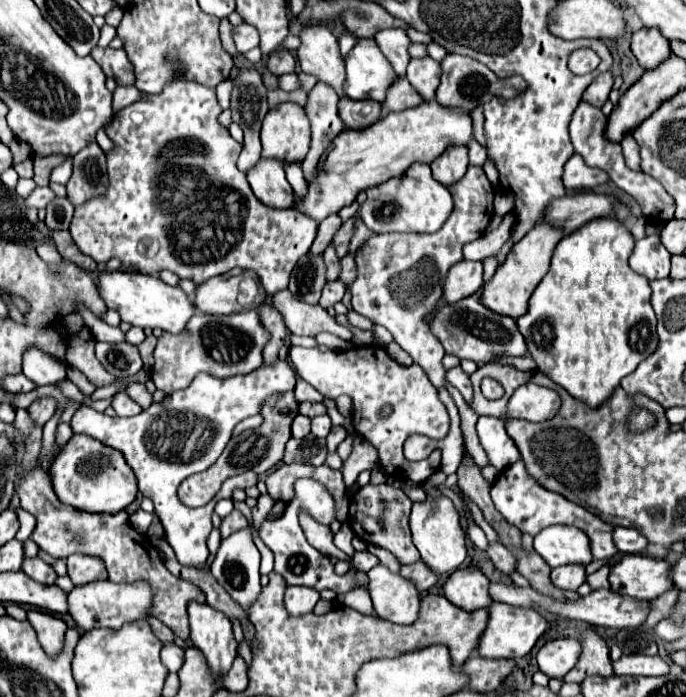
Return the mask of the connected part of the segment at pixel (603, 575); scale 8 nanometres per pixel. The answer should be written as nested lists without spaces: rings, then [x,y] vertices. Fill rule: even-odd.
[[[605,565],[595,573],[588,575],[587,582],[594,590],[598,590],[601,588],[610,588],[610,584],[608,581],[609,572],[610,572],[610,567]]]

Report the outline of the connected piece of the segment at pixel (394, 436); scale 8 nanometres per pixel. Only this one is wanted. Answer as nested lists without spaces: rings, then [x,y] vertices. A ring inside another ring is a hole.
[[[291,346],[289,348],[289,360],[297,372],[299,378],[303,378],[305,382],[309,382],[315,390],[319,390],[325,398],[337,398],[341,394],[347,394],[353,400],[353,428],[359,436],[363,436],[367,442],[371,442],[377,452],[379,452],[379,466],[385,474],[391,476],[399,476],[403,474],[405,480],[411,480],[415,484],[423,484],[435,470],[439,470],[441,464],[441,450],[433,450],[429,454],[427,460],[421,462],[409,462],[403,456],[403,442],[407,440],[409,434],[425,434],[433,440],[441,440],[447,436],[449,432],[449,414],[447,408],[443,406],[443,402],[437,396],[437,388],[431,386],[427,374],[423,370],[419,370],[419,366],[411,364],[411,366],[401,366],[397,364],[385,348],[381,346],[357,346],[357,348],[349,348],[349,350],[327,350],[321,352],[317,348],[301,348],[301,346]],[[383,404],[391,404],[393,412],[389,418],[379,418],[379,410]]]

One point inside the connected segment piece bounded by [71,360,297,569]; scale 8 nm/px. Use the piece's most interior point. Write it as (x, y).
(186, 433)

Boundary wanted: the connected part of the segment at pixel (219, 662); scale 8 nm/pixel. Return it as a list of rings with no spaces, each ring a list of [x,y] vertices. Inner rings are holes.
[[[195,600],[187,604],[187,612],[193,644],[205,654],[207,664],[215,674],[225,672],[237,656],[237,640],[229,618],[207,602],[199,604]]]

